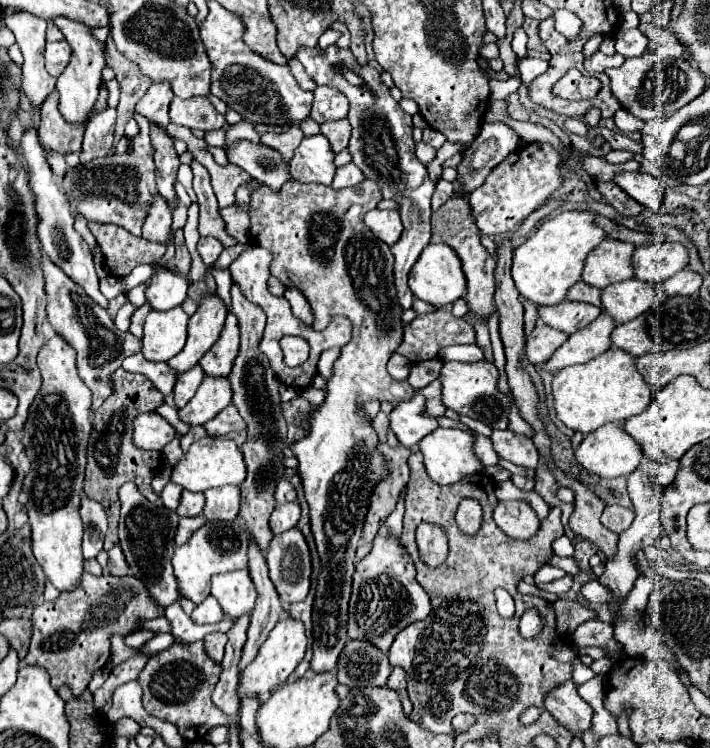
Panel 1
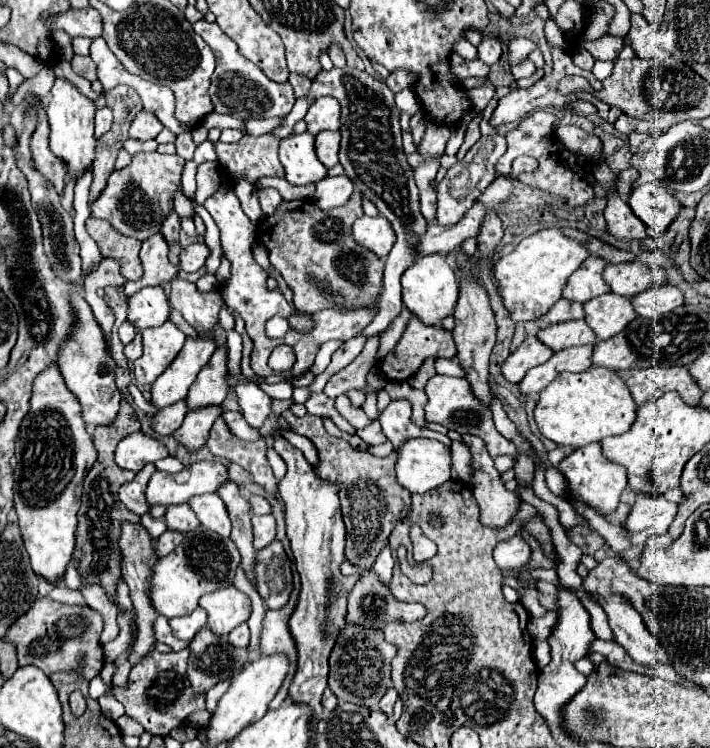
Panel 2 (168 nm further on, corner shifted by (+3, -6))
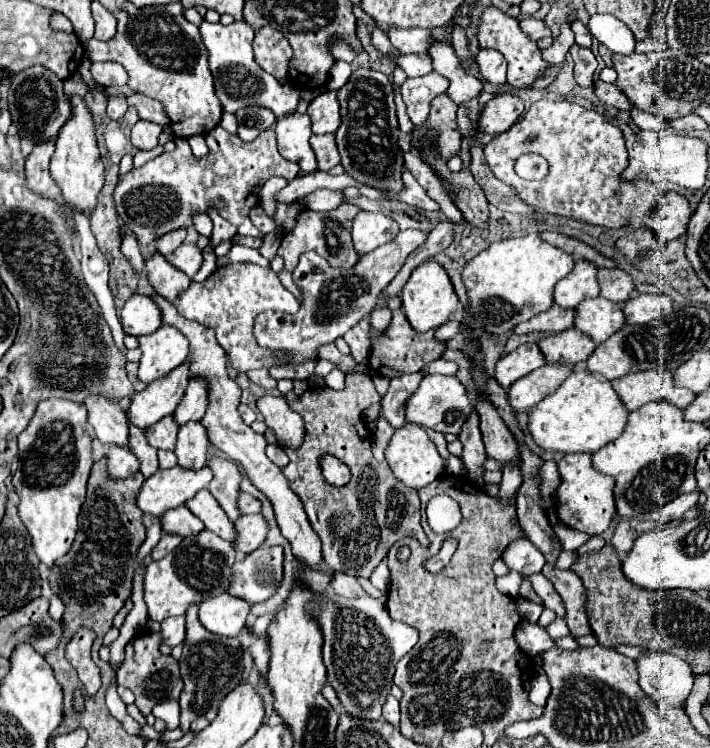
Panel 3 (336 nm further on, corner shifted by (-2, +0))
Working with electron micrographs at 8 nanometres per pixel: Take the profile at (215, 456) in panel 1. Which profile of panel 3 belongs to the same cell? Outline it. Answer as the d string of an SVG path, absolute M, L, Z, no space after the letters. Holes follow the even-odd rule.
M180 465L172 469L160 469L150 479L144 481L138 507L150 515L162 515L168 509L184 505L200 489L208 487L214 473L208 467L184 469Z

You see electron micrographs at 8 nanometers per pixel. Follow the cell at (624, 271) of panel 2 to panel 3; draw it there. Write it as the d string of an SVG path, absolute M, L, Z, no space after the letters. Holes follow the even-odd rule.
M600 269L598 271L598 283L600 283L600 295L606 299L612 299L616 303L628 301L628 297L634 293L634 279L624 269Z

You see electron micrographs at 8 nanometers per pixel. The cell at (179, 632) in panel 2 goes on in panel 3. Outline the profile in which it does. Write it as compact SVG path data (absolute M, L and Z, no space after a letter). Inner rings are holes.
M180 615L180 617L164 619L162 621L162 637L164 637L164 643L168 643L172 647L180 645L186 639L186 617Z

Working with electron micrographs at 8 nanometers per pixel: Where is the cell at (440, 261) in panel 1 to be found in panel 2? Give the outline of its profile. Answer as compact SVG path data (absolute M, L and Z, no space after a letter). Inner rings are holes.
M427 255L415 261L401 277L403 305L421 319L423 325L439 325L445 317L453 313L459 297L459 279L455 271L445 263L443 255Z

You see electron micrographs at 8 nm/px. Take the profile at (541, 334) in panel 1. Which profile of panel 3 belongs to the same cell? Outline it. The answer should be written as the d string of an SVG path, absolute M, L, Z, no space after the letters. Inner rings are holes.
M524 343L516 351L504 355L498 361L498 365L494 369L494 373L496 373L494 377L504 389L508 389L514 381L518 381L526 373L542 367L544 363L546 363L546 357L538 349L538 345L536 343Z

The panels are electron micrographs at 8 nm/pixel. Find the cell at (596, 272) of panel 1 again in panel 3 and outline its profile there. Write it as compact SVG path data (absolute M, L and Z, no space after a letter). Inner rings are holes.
M578 259L570 275L558 281L554 289L554 303L562 307L578 307L578 303L586 297L598 297L600 295L600 283L598 283L598 265L588 263L586 259Z

